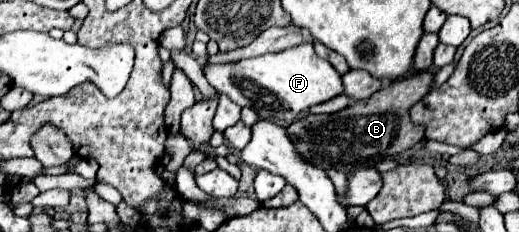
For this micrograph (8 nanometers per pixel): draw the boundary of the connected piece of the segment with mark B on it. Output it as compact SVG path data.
M417 73L411 79L393 81L381 91L373 93L367 101L353 103L331 115L313 115L305 113L299 121L287 127L289 135L295 135L297 153L311 165L321 169L337 169L351 173L357 169L371 169L375 163L391 159L423 139L423 127L413 125L407 117L407 111L413 103L421 101L429 91L433 73Z

